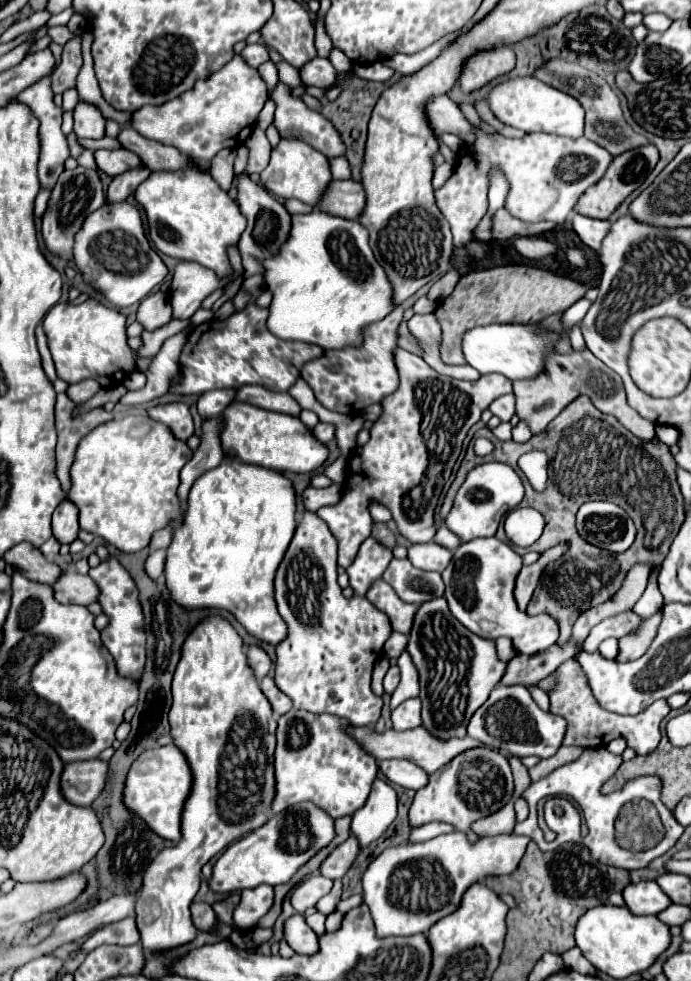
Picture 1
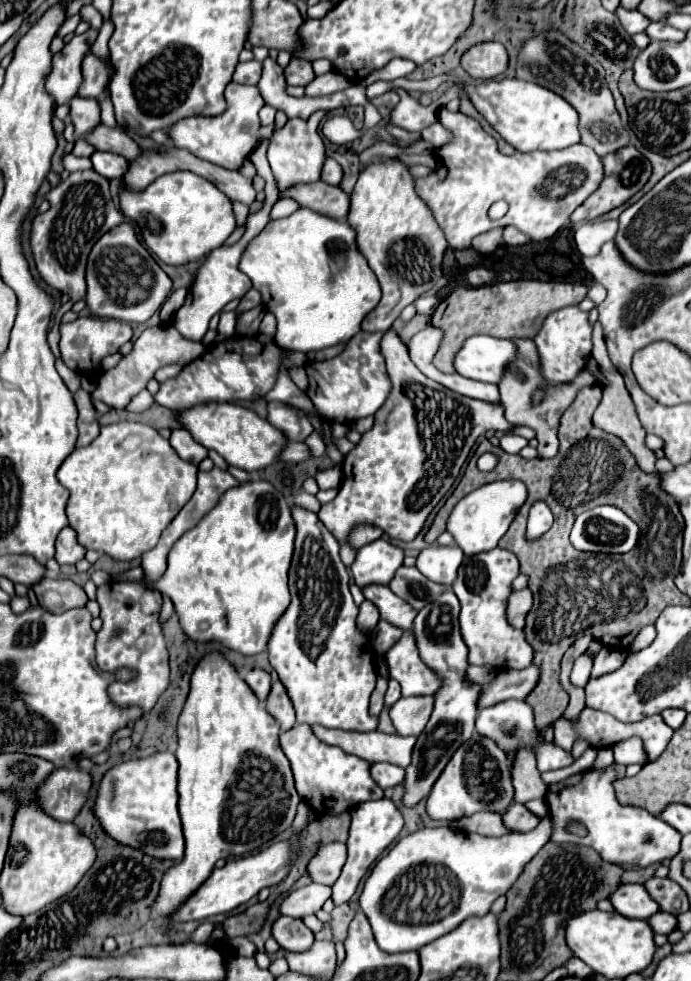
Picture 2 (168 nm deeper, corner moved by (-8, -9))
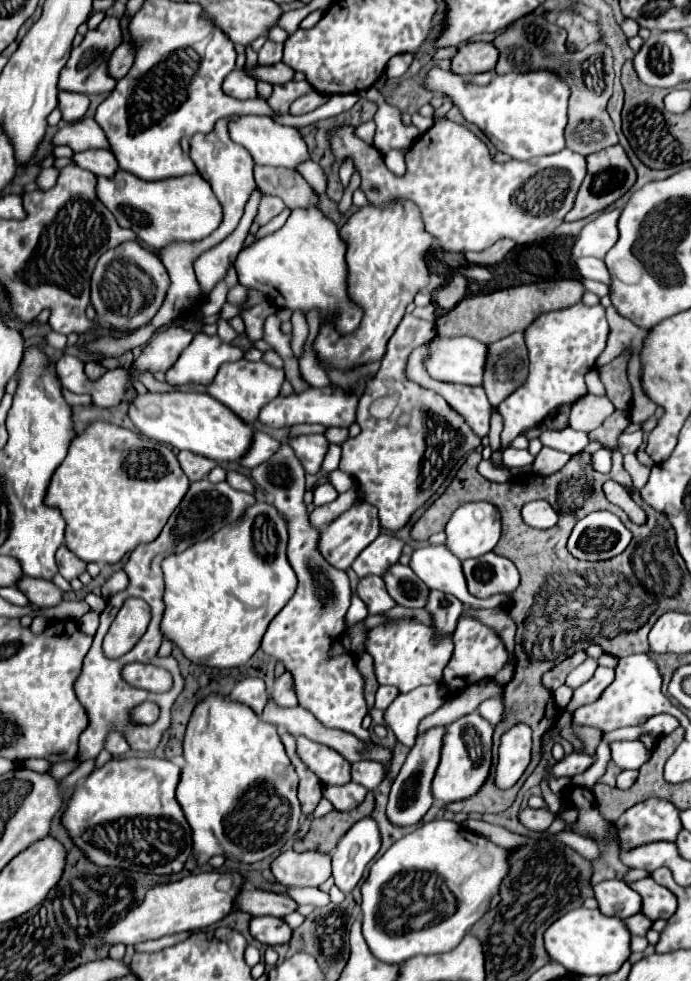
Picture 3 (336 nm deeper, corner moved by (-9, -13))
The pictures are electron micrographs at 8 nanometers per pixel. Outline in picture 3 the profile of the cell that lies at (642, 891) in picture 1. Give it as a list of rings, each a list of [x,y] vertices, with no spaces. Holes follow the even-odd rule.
[[[607,880],[595,884],[595,898],[605,916],[627,918],[641,912],[641,896],[623,880]]]

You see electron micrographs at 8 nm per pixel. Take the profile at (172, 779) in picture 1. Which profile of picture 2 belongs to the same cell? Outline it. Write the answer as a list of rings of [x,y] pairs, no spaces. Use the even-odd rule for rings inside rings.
[[[156,752],[146,758],[128,760],[112,766],[100,780],[98,796],[92,806],[96,820],[106,836],[122,846],[140,848],[158,860],[182,860],[184,834],[178,814],[178,762],[172,752]]]

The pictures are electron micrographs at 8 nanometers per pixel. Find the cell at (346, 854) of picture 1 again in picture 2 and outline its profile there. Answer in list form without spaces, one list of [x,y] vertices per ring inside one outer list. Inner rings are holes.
[[[340,842],[322,844],[306,866],[312,882],[332,886],[336,882],[336,876],[340,876],[340,868],[344,866],[344,856],[346,856],[346,844]]]

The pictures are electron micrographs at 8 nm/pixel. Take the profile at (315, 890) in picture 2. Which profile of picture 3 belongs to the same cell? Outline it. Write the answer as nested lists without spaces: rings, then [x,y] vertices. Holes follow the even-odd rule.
[[[243,890],[237,898],[235,908],[249,912],[251,916],[275,916],[285,918],[297,910],[297,902],[289,896],[265,892],[265,890]]]

